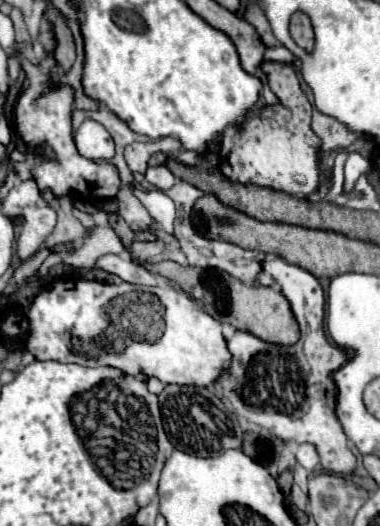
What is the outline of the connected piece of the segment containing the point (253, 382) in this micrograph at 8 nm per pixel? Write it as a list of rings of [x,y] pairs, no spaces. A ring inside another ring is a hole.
[[[268,256],[262,262],[262,270],[280,284],[280,290],[288,298],[300,324],[302,338],[294,346],[276,346],[262,342],[248,332],[236,330],[228,340],[234,360],[230,370],[220,378],[220,394],[238,418],[246,418],[248,422],[270,430],[270,434],[284,442],[294,440],[298,444],[314,444],[326,472],[354,474],[356,456],[348,448],[348,438],[344,436],[336,416],[336,384],[330,376],[332,370],[342,366],[346,354],[342,348],[332,346],[326,340],[324,290],[316,276],[296,264],[288,264],[280,256]]]

